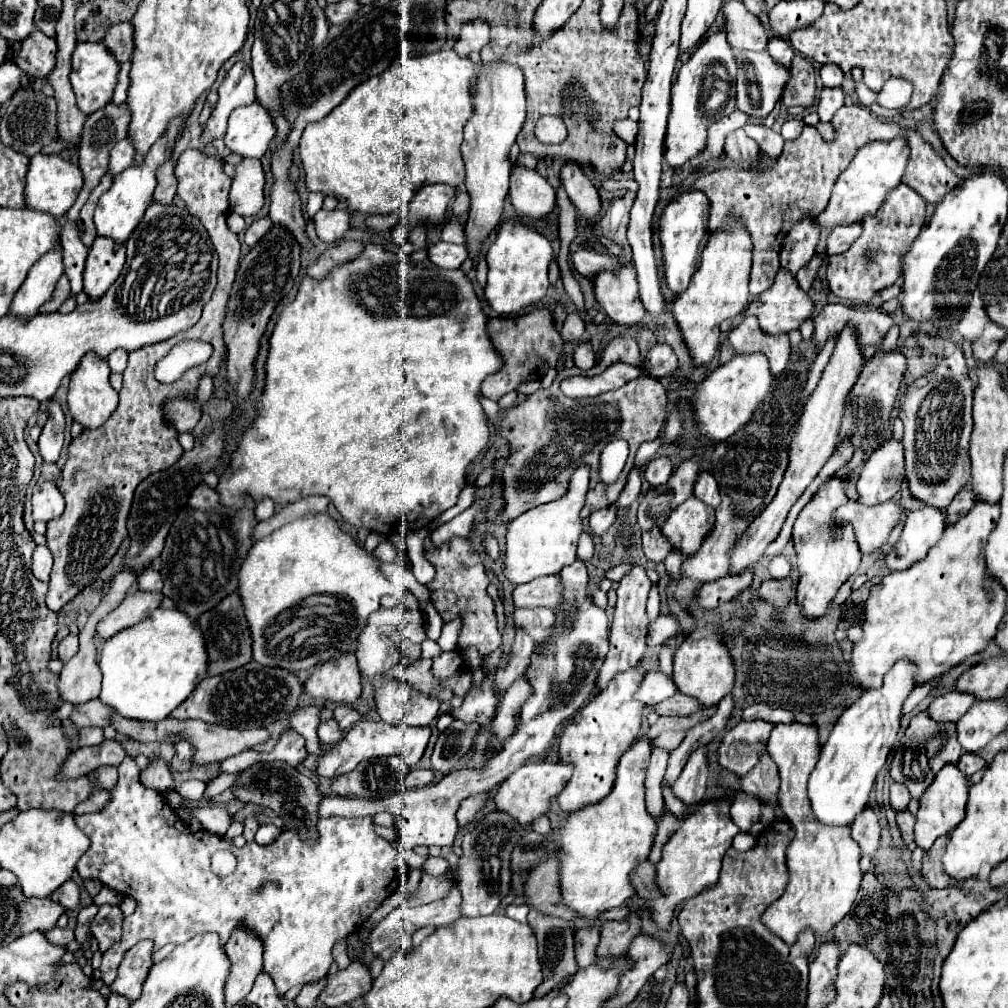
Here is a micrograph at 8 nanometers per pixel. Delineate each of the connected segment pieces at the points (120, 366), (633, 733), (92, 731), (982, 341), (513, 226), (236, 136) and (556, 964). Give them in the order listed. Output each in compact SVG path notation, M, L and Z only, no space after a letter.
M123 349L113 351L113 353L107 357L107 361L109 361L109 367L111 367L113 371L123 373L125 367L127 367L127 351L123 351Z
M643 665L619 673L603 693L595 695L589 705L585 705L579 715L573 715L573 719L565 725L559 739L559 761L571 763L575 771L563 791L557 795L561 811L573 813L581 807L605 799L611 793L621 755L639 739L645 705L641 701L635 701L633 693L635 689L639 689L643 673Z
M85 727L79 731L79 747L97 745L103 741L103 729L99 727Z
M987 325L981 333L979 339L973 341L973 359L975 361L981 361L981 363L987 363L993 359L995 355L995 349L999 347L999 341L1005 339L1005 333L1003 329L999 329L999 325Z
M505 221L499 227L497 239L489 247L485 261L489 267L487 273L487 287L485 287L485 299L489 307L499 313L499 315L509 315L517 313L537 301L541 301L547 293L549 281L547 281L547 267L551 259L555 257L551 243L547 237L543 237L539 231L515 223L515 221Z
M263 105L237 107L229 115L229 125L225 133L225 145L241 157L261 159L269 149L277 129L269 111Z
M529 911L529 927L539 945L539 961L543 967L543 983L535 989L533 997L543 997L549 991L565 985L567 977L577 973L575 943L569 921L557 917L543 917Z

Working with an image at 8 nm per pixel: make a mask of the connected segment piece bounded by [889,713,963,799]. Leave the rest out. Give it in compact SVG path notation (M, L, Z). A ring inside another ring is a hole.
M919 713L911 719L905 735L895 743L889 775L893 781L903 783L909 789L911 799L921 799L921 795L933 783L939 769L943 769L949 763L957 763L961 751L963 749L955 737L955 725L935 725L935 721L927 717L927 713Z

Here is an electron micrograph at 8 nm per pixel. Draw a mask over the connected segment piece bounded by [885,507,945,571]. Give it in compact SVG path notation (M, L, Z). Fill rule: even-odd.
M923 507L919 511L909 513L899 541L891 547L891 551L885 557L887 569L901 571L917 561L923 561L929 549L939 541L943 531L945 531L943 511Z

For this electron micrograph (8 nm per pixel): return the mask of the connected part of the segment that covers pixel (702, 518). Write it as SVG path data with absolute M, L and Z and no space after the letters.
M689 497L669 515L663 525L663 535L669 539L671 549L679 551L683 557L691 557L711 533L713 525L715 509L703 505L697 497Z

